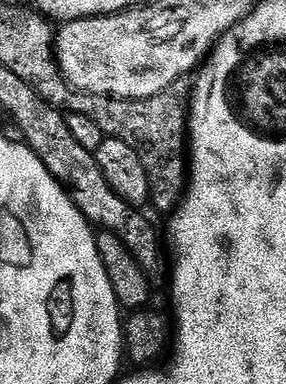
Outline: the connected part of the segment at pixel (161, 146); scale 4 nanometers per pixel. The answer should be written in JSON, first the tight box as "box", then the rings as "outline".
{"box":[77,86,191,214],"outline":[[[174,86],[168,92],[160,92],[158,96],[152,96],[146,100],[114,100],[108,96],[81,94],[81,104],[77,110],[80,112],[82,108],[88,108],[86,116],[97,120],[109,132],[113,131],[110,133],[136,142],[148,153],[151,160],[151,155],[153,155],[152,163],[155,165],[157,181],[151,197],[151,204],[152,207],[155,206],[166,214],[172,213],[181,203],[187,187],[187,153],[191,148],[190,109],[187,107],[186,97],[185,100],[181,97],[179,89],[180,87]]]}

